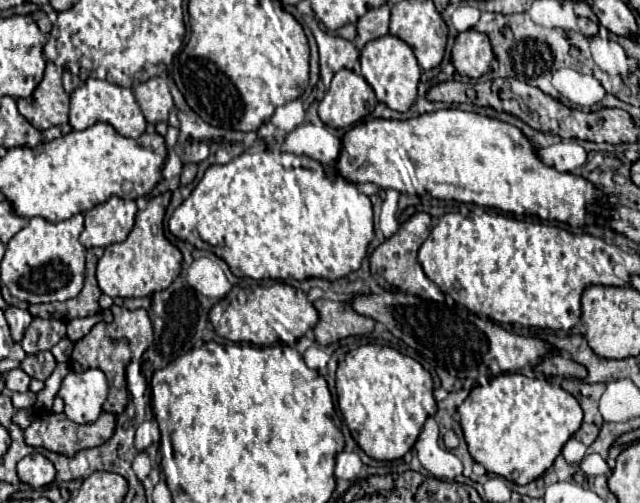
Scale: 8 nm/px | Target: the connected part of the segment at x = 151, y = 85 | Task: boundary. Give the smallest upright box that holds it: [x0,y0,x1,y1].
[134,78,174,124]

